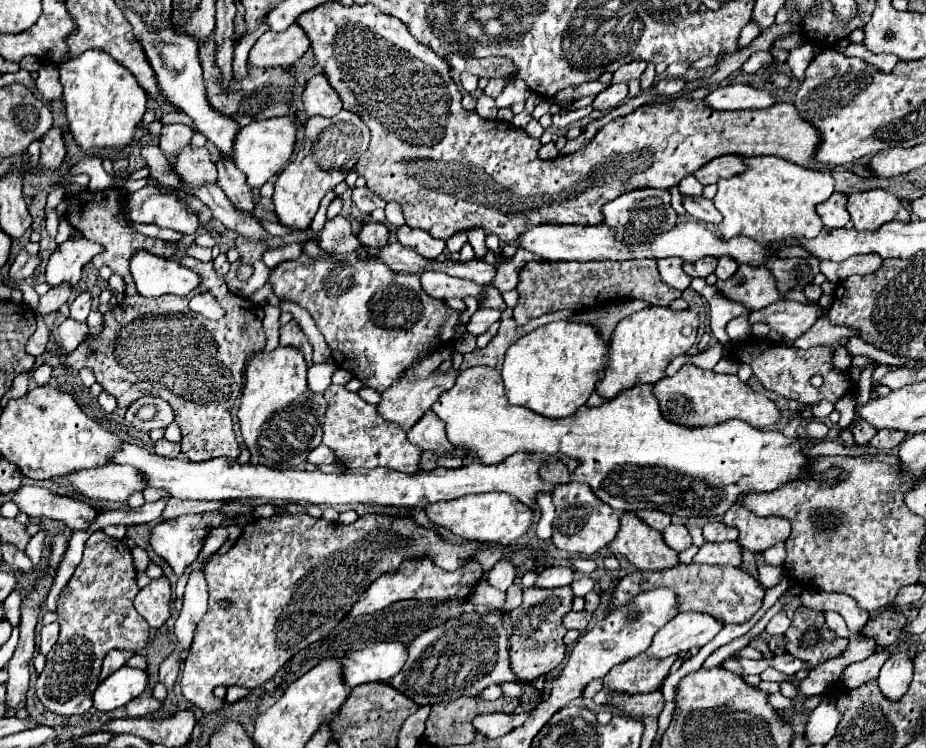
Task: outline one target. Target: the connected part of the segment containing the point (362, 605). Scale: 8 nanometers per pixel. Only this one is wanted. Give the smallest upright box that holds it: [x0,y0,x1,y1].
[349,555,483,617]

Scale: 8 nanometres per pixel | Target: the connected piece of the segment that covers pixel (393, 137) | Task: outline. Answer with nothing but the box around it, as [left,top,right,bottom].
[297,1,835,243]

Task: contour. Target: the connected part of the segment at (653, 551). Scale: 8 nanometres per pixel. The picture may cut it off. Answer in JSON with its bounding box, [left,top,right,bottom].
[609,513,679,571]

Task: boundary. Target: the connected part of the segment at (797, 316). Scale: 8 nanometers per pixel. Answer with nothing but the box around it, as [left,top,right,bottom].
[749,301,823,345]

